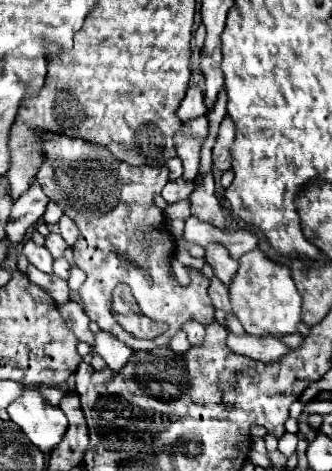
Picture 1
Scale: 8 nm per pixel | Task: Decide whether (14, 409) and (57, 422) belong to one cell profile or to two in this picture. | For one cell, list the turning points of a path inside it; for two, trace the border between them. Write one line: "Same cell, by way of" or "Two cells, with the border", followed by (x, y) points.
Same cell, by way of (50, 420)

